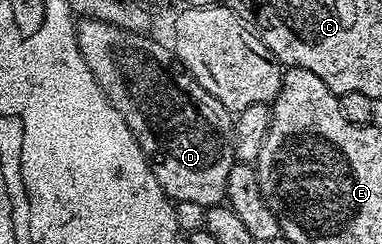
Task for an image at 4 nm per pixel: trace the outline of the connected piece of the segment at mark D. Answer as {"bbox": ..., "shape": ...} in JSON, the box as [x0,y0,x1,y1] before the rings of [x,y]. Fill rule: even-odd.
{"bbox":[75,18,233,208],"shape":[[[85,18],[78,23],[75,31],[75,39],[77,40],[79,51],[85,60],[85,64],[89,66],[89,72],[97,80],[97,84],[101,88],[103,95],[109,100],[109,104],[113,104],[113,108],[121,114],[121,120],[129,126],[129,132],[133,134],[137,140],[137,144],[147,156],[147,163],[151,165],[153,176],[157,176],[157,184],[161,184],[161,188],[167,193],[168,198],[174,200],[176,203],[192,201],[206,208],[220,205],[227,196],[227,181],[229,180],[229,172],[233,165],[233,150],[231,147],[233,142],[233,118],[229,111],[223,107],[221,100],[209,96],[209,92],[205,92],[205,88],[201,88],[201,84],[197,84],[194,78],[176,61],[172,51],[168,47],[166,50],[159,42],[150,42],[150,37],[142,34],[134,34],[128,30],[122,30],[113,24],[105,24],[101,20]]]}

